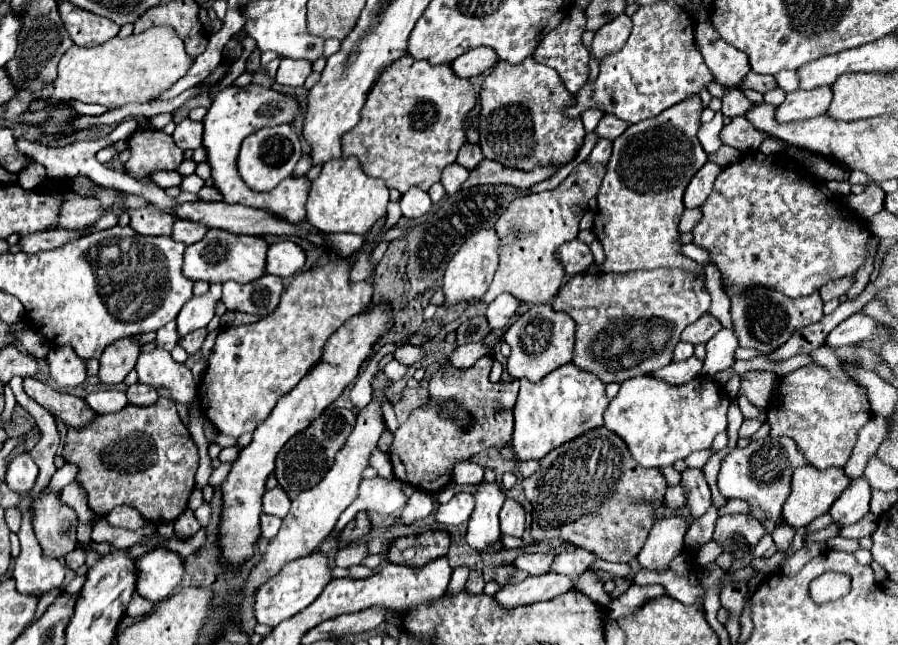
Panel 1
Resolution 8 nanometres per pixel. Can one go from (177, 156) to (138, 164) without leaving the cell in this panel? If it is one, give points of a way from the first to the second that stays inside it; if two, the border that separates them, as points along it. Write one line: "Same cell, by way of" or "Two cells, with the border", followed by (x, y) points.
Same cell, by way of (167, 147)

